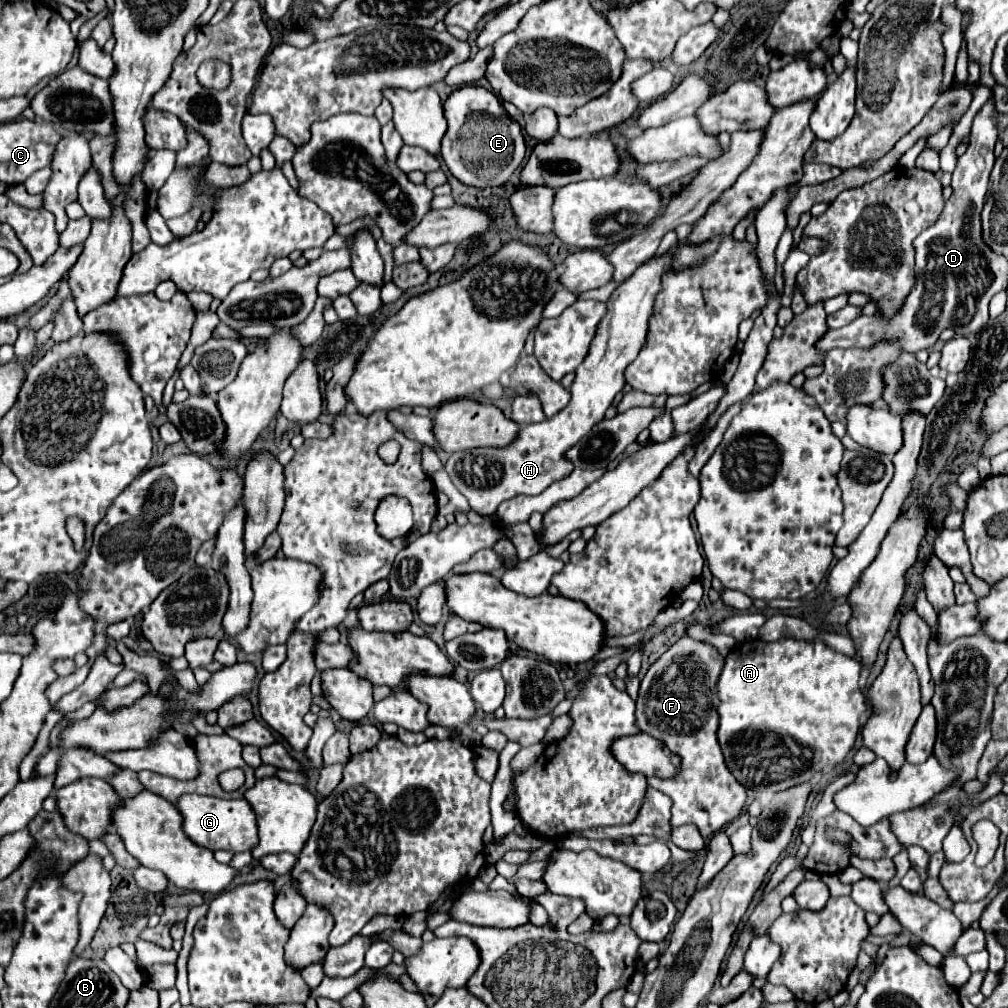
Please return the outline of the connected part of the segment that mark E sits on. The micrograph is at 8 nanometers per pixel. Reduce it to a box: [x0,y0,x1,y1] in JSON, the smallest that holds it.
[441,85,525,189]

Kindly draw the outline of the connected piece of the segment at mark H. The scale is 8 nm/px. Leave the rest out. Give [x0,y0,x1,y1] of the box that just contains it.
[445,243,679,515]

